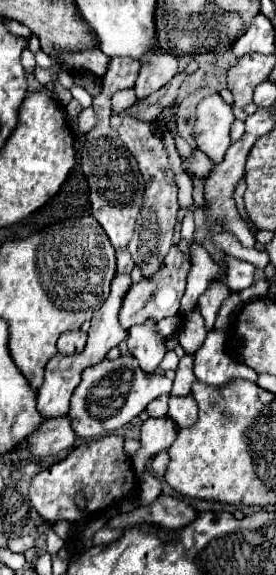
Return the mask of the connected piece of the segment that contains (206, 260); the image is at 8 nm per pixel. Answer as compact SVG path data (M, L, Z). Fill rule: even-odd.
M199 241L191 243L191 271L187 275L187 291L181 299L179 313L189 313L195 307L195 301L207 291L207 287L219 279L223 267L219 267L205 247Z

